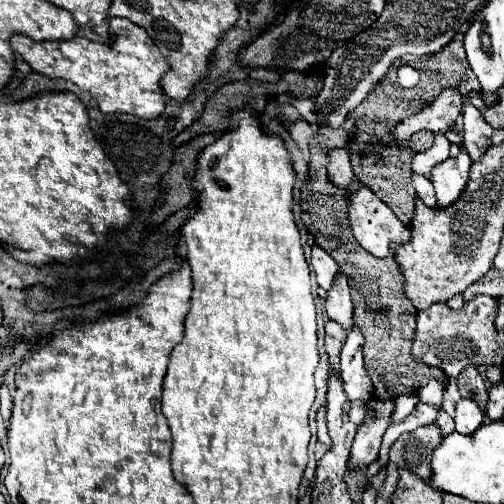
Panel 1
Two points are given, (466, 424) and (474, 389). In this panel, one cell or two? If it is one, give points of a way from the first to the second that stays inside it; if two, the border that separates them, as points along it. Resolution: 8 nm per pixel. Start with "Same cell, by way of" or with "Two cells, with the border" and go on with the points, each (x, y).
Two cells, with the border (462, 399), (471, 399), (472, 401), (475, 401), (484, 411)

